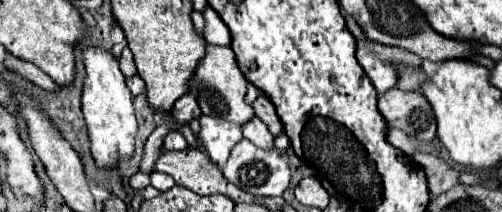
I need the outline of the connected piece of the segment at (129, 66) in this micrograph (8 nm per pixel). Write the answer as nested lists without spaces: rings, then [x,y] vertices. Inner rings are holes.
[[[124,47],[124,51],[122,51],[122,57],[120,57],[120,71],[122,71],[126,77],[132,77],[132,75],[136,75],[134,57],[132,57],[132,51],[130,51],[128,47]]]

